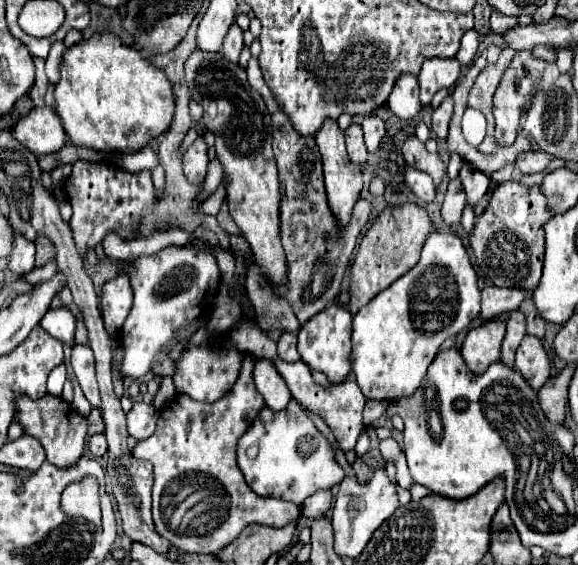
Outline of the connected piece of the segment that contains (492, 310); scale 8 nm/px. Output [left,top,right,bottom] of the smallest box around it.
[482,287,526,319]

